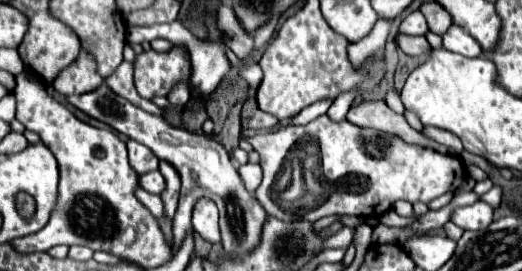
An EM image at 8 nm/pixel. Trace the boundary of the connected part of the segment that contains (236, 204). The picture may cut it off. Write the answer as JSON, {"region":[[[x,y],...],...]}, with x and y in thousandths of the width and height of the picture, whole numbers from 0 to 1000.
{"region":[[[195,306],[184,336],[157,343],[157,351],[134,351],[126,358],[130,380],[161,410],[165,424],[211,461],[226,491],[241,498],[245,513],[257,513],[295,557],[303,587],[314,587],[337,616],[337,631],[349,653],[349,712],[345,712],[345,749],[341,779],[333,793],[333,926],[345,919],[352,867],[364,838],[364,801],[368,771],[379,734],[395,727],[406,734],[418,756],[421,779],[421,852],[425,852],[425,911],[437,934],[471,934],[487,919],[498,889],[498,852],[510,815],[510,779],[502,779],[502,756],[494,756],[494,734],[487,734],[487,712],[467,690],[467,668],[456,638],[456,609],[448,601],[444,572],[410,520],[398,498],[379,498],[356,476],[330,469],[318,454],[310,432],[287,424],[264,395],[257,395],[245,365],[234,365],[230,351],[218,351],[203,306]]]}

